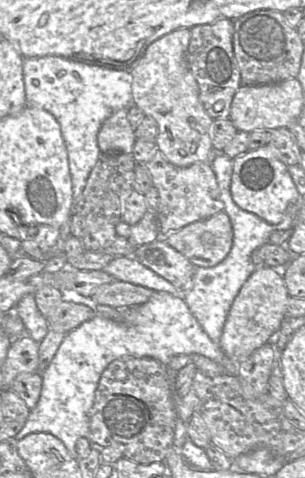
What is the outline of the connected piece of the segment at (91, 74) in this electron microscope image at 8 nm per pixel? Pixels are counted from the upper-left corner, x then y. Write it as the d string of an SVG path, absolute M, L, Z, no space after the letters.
M58 56L23 58L23 81L26 104L48 111L60 125L68 153L74 204L101 155L97 135L102 123L116 111L133 105L130 69L108 68Z

